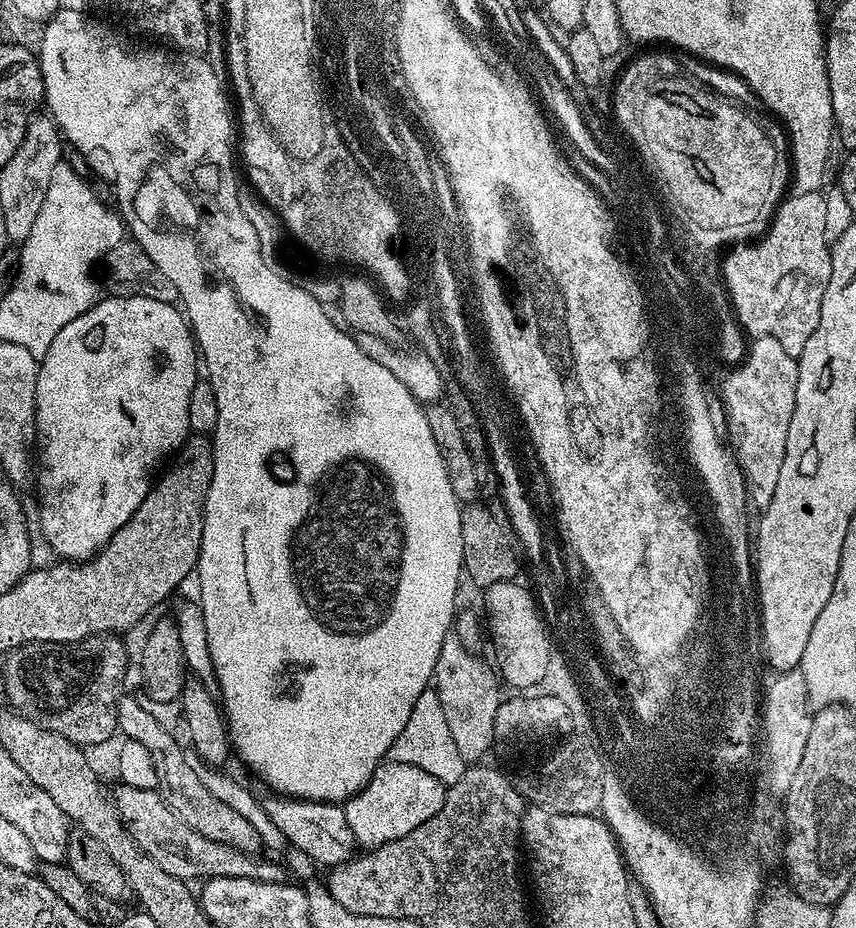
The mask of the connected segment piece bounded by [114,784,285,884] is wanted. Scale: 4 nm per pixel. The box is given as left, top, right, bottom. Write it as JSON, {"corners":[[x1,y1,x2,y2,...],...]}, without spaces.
{"corners":[[120,784,117,789,114,799,126,830,130,830,134,842,138,842,140,849,154,858,154,862,158,862,158,866,162,866,166,874,174,874,174,878,185,882,200,882,213,876,250,878,271,884,279,884,285,879,283,870,274,861,256,861,257,857,253,853,214,842,198,834,198,830,186,826,186,822,182,822,182,818,178,818,178,814,174,814,170,806,166,806,156,788,135,788,129,784]]}

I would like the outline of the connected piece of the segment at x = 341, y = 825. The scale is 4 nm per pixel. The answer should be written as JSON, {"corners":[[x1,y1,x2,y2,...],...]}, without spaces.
{"corners":[[269,794,262,803,270,822,278,826,285,841,293,844,304,856,309,856,316,864,335,866,351,860,358,841,346,822,346,814,339,803,326,800,297,800,295,796]]}

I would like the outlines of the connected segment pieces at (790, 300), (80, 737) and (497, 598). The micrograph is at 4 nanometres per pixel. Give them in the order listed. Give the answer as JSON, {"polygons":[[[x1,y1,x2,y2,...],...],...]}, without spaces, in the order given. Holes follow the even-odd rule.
{"polygons":[[[820,192,789,195,776,209,767,231,755,242,737,243,732,253,722,260,722,279,731,300,732,311,745,333,753,337,769,336,786,350,786,354,799,357,810,334,818,327,818,314,822,314,822,294,830,282,832,254,826,238,826,202]],[[109,634,106,636,92,636,89,640,82,640,75,644,25,644,23,648,14,648,11,652,3,657,4,660,4,692,8,695,11,711,27,716,30,722,34,722,38,726,42,726,51,732,62,734,62,738,66,738,70,742,81,746,89,746,88,744,104,744,112,735,117,735,116,713,114,711,117,702,116,687,120,684,124,672,120,668,124,668,128,664,128,652,124,649,124,644,119,635]],[[516,580,498,582,494,586,483,589,484,610,486,617,486,632,492,635,492,648,496,651,498,676,512,690,532,684,540,672,544,672,544,664,548,661,548,644,544,641,544,621,538,611,536,600],[488,615,488,618,487,616],[508,683,508,684,507,684]]]}

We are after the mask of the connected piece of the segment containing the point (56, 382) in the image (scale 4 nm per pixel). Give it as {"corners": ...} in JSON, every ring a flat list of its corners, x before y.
{"corners":[[114,296,108,300,97,299,96,305,86,314,74,318,58,330,54,342,50,342,50,350,39,361,36,370,36,435,38,437,38,476,40,472,40,528,48,539,48,544,57,552,57,557,68,562,79,562,96,555,103,548,113,532,120,529,121,524,132,516,146,492,150,488,148,479,152,476,152,467,167,452,175,453,186,440,186,429,190,422,190,398,194,394,194,386,198,379,198,349,196,338,188,326,185,313,176,304,158,302,154,298,141,296]]}

